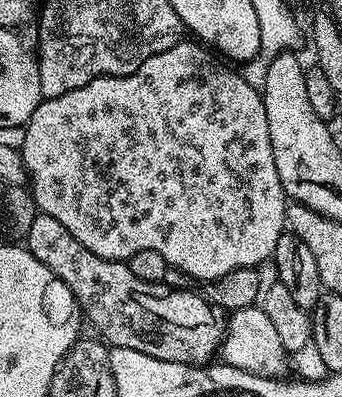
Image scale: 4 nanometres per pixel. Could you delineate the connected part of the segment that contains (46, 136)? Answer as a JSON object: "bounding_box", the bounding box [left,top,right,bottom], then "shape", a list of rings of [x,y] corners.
{"bounding_box":[21,40,289,284],"shape":[[[180,40],[173,48],[165,48],[165,52],[149,56],[149,60],[141,63],[131,74],[94,78],[81,88],[73,88],[73,92],[65,92],[65,96],[44,98],[24,126],[25,140],[21,153],[38,213],[53,216],[53,220],[58,220],[73,237],[81,240],[89,252],[105,260],[127,262],[137,252],[152,250],[165,256],[172,271],[180,270],[199,282],[214,284],[234,270],[258,268],[274,255],[277,240],[281,240],[285,232],[289,199],[281,188],[277,164],[273,164],[273,144],[269,140],[269,120],[265,116],[262,93],[250,86],[238,69],[230,70],[227,67],[230,65],[216,57],[206,45],[195,40],[187,41]]]}

